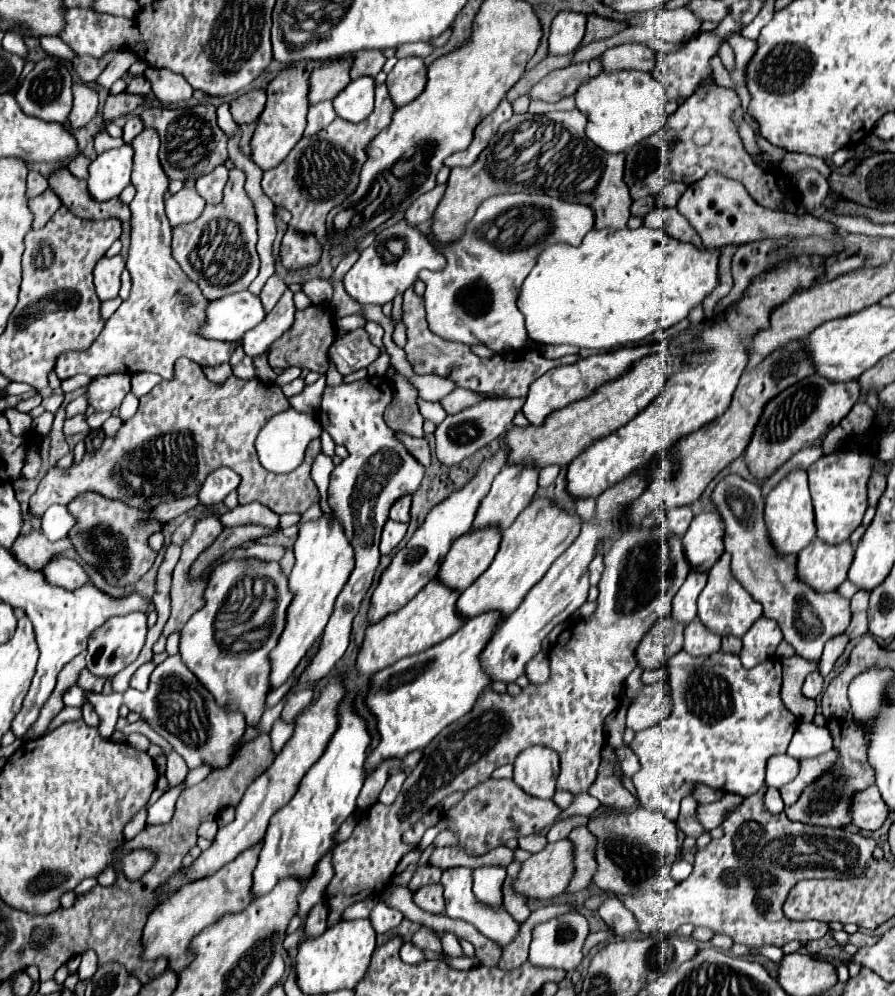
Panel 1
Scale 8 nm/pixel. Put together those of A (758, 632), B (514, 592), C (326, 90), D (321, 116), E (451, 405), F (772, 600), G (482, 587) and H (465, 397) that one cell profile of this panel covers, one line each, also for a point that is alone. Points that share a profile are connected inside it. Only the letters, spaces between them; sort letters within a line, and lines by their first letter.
A
B G
C
D
E H
F

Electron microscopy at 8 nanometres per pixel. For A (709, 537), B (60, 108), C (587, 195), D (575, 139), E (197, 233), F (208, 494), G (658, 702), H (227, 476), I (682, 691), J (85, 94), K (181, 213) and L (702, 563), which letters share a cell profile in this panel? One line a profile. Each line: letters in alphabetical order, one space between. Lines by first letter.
A L
B
C D
E
F H
G
I
J
K

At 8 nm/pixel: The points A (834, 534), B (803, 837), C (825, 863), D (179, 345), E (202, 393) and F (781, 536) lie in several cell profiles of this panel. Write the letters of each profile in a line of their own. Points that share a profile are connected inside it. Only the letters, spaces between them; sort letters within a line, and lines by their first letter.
A
B C
D
E
F

